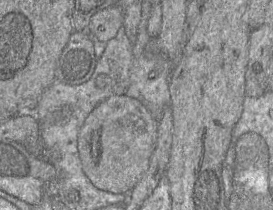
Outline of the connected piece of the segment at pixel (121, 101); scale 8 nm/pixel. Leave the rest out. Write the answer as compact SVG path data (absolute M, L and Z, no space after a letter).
M128 95L112 96L86 117L78 133L78 150L84 173L98 188L129 194L146 171L157 141L158 121L144 104Z

